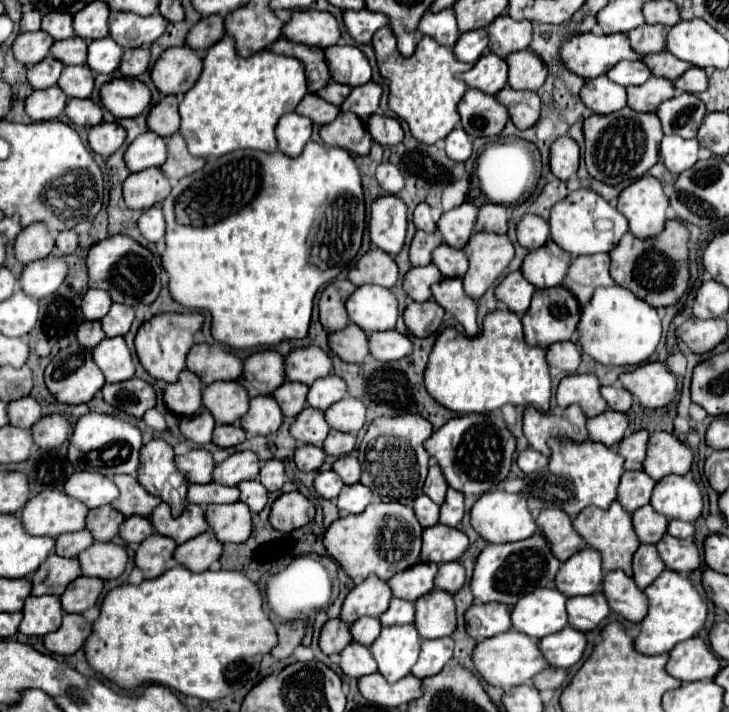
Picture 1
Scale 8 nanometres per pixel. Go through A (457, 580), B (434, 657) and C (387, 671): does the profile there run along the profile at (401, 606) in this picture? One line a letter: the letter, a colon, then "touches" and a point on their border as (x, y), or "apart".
A: apart
B: apart
C: touches (398, 624)

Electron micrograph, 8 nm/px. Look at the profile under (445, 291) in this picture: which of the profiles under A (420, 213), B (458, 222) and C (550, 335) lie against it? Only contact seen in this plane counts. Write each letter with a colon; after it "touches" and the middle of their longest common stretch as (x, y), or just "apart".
A: apart
B: apart
C: apart

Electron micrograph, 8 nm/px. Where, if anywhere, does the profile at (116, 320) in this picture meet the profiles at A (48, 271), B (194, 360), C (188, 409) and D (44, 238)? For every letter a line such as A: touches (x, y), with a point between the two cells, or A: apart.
A: apart
B: apart
C: apart
D: apart

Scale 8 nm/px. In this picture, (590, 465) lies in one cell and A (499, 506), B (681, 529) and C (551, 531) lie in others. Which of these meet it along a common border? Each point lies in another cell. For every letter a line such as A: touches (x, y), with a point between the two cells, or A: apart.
A: touches (527, 504)
B: apart
C: touches (555, 507)

